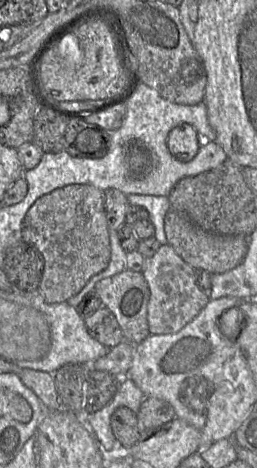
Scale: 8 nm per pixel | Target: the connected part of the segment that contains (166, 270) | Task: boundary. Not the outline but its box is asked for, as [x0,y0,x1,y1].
[142,244,210,334]

